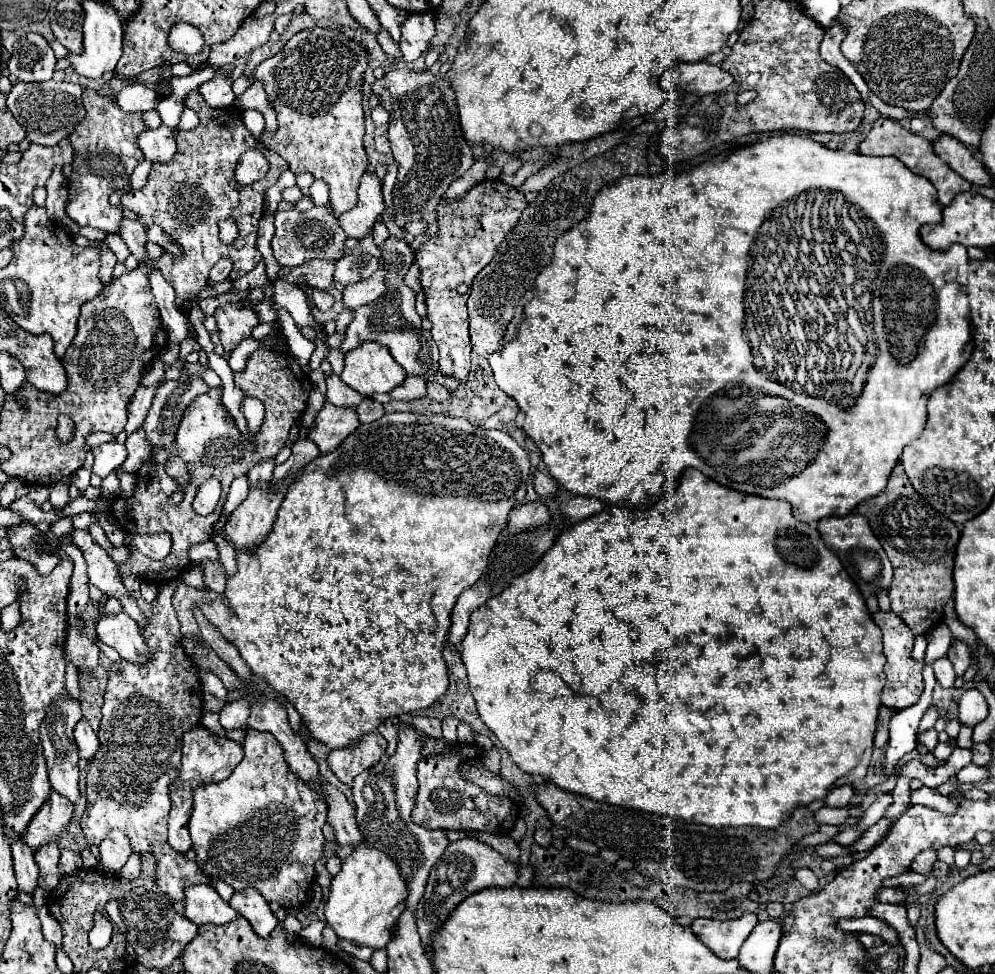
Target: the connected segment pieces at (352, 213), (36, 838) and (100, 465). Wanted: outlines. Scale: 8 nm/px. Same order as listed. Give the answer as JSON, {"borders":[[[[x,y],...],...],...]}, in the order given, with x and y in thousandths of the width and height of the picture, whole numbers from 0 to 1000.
{"borders":[[[[367,177],[363,181],[359,211],[341,222],[343,224],[341,230],[351,244],[363,246],[373,238],[375,230],[387,216],[387,205],[385,205],[383,193],[385,193],[385,185],[377,177]]],[[[51,811],[49,819],[41,825],[37,836],[29,844],[23,856],[25,864],[33,873],[41,871],[47,864],[57,864],[57,858],[69,846],[71,836],[73,836],[73,825],[59,813]]],[[[104,454],[93,460],[93,468],[95,468],[93,487],[97,487],[99,491],[106,491],[126,474],[128,460],[120,454]]]]}

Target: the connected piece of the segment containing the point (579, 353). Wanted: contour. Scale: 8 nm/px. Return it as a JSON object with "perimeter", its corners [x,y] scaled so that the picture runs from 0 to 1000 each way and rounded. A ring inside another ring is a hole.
{"perimeter":[[[805,138],[773,140],[773,142],[767,142],[767,144],[761,144],[755,150],[742,151],[725,168],[703,168],[696,170],[690,177],[678,179],[666,177],[662,181],[642,181],[642,179],[626,181],[618,189],[608,191],[598,201],[596,211],[592,216],[592,222],[588,226],[584,226],[580,232],[576,232],[572,238],[566,238],[558,246],[554,271],[544,277],[544,281],[538,287],[538,296],[531,298],[530,302],[522,308],[520,316],[518,316],[518,326],[514,331],[514,337],[508,343],[508,349],[514,349],[514,351],[508,353],[506,359],[495,361],[493,368],[491,368],[491,376],[495,380],[495,388],[497,388],[499,396],[510,407],[520,411],[524,423],[528,425],[526,441],[542,458],[544,470],[546,470],[552,487],[575,507],[598,509],[598,511],[602,511],[602,513],[606,513],[610,517],[616,517],[616,520],[654,522],[656,517],[660,517],[660,513],[664,513],[664,509],[670,509],[670,507],[674,507],[678,503],[680,493],[682,493],[682,489],[684,489],[684,485],[688,480],[701,480],[709,489],[713,489],[715,493],[719,493],[719,495],[723,495],[727,499],[733,499],[737,503],[751,505],[751,507],[763,507],[767,511],[789,511],[795,517],[795,522],[797,522],[797,530],[801,534],[805,534],[805,536],[823,536],[825,532],[831,532],[831,530],[849,530],[863,515],[881,509],[889,501],[891,491],[893,491],[897,478],[902,476],[902,472],[906,468],[906,462],[914,454],[918,454],[926,446],[926,437],[930,437],[930,427],[932,427],[930,415],[934,411],[934,405],[938,402],[938,398],[944,398],[944,396],[952,394],[958,388],[958,384],[962,384],[964,378],[976,366],[976,361],[972,359],[974,353],[976,353],[974,351],[976,349],[974,312],[972,312],[972,302],[970,302],[972,271],[974,271],[972,255],[966,251],[959,251],[953,257],[942,258],[930,253],[926,242],[924,242],[924,234],[928,230],[944,230],[944,228],[946,228],[946,211],[942,209],[942,199],[938,197],[938,189],[934,189],[934,185],[914,177],[914,172],[910,172],[910,168],[906,168],[904,164],[877,162],[877,160],[873,162],[873,160],[859,158],[859,156],[833,154],[827,148],[819,146],[815,140],[805,140]],[[630,257],[634,257],[634,275],[632,275],[632,269],[630,269],[630,275],[626,275],[626,281],[624,281],[624,261],[628,261]],[[954,275],[962,277],[962,285],[956,287],[956,290],[950,287],[950,281],[952,281]],[[759,407],[789,409],[789,411],[795,411],[795,413],[785,413],[785,415],[749,415],[749,413],[755,413]],[[751,427],[759,427],[759,429],[755,433],[751,433]]]}

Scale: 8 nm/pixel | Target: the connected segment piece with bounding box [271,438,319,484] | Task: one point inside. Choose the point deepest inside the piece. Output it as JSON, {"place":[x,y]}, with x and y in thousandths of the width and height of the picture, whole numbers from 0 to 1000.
{"place":[306,462]}

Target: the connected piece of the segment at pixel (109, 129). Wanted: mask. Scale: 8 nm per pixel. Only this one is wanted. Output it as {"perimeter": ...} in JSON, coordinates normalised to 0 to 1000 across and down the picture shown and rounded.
{"perimeter":[[[93,92],[83,94],[83,109],[87,113],[81,127],[71,136],[69,146],[75,154],[73,175],[67,185],[67,222],[77,232],[93,232],[104,238],[118,238],[118,230],[124,226],[122,216],[114,216],[110,201],[130,189],[134,172],[144,166],[144,158],[138,152],[138,140],[146,133],[140,115],[122,115],[112,101]]]}

